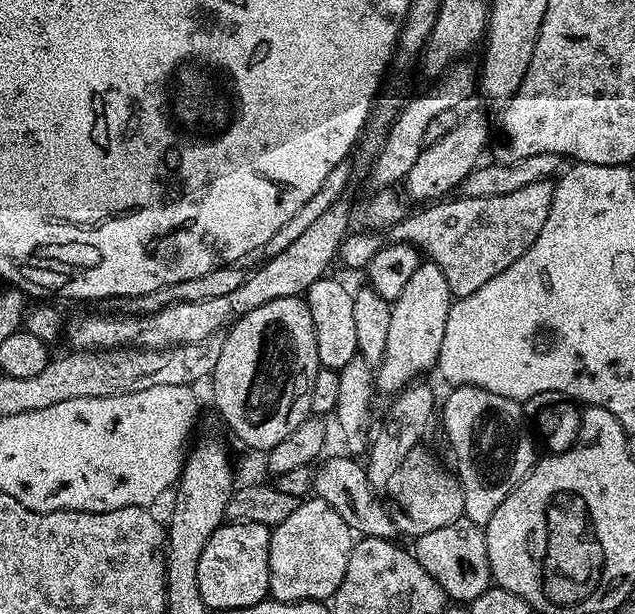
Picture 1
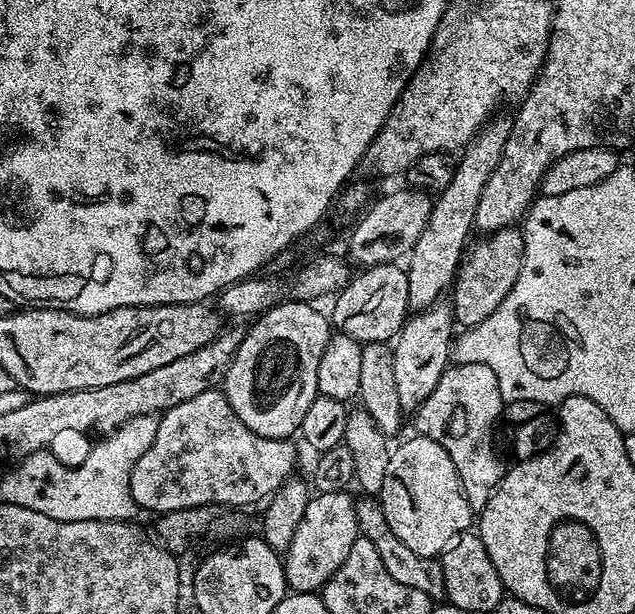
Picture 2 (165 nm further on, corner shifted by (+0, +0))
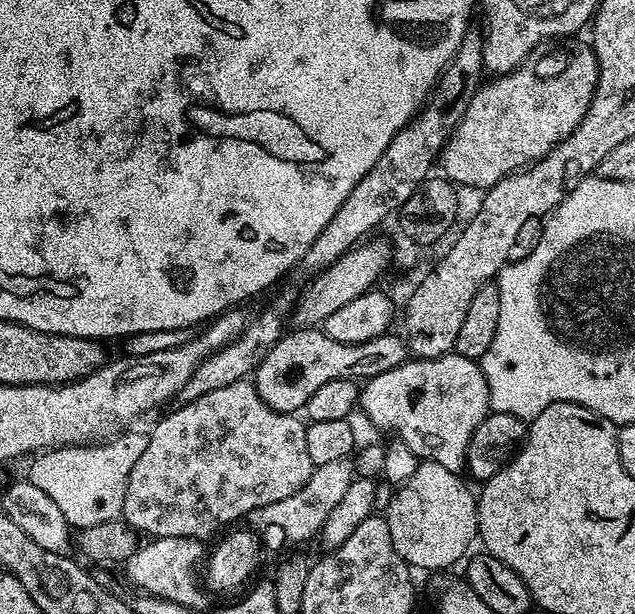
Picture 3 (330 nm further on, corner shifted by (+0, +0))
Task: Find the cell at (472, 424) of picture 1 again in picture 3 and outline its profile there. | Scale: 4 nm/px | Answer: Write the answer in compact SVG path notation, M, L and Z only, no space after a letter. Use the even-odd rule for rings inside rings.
M455 354L436 360L409 358L386 374L367 377L358 404L374 427L384 432L393 428L395 439L410 446L421 461L432 461L457 474L465 471L470 438L490 411L479 363Z

